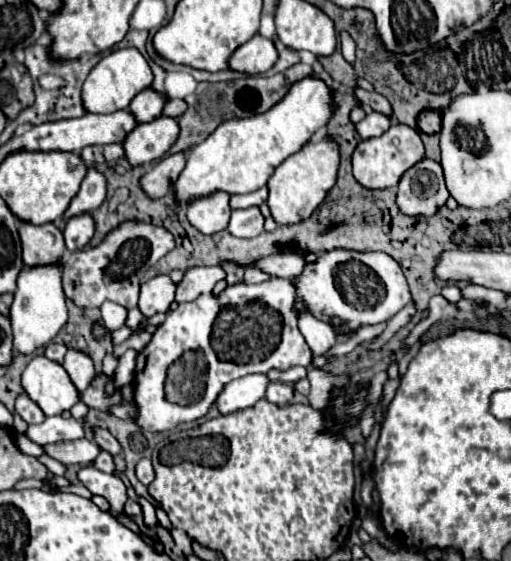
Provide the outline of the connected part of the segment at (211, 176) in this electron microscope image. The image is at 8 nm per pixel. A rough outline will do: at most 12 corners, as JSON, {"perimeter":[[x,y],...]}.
{"perimeter":[[307,75],[189,149],[177,199],[265,187],[335,109]]}

